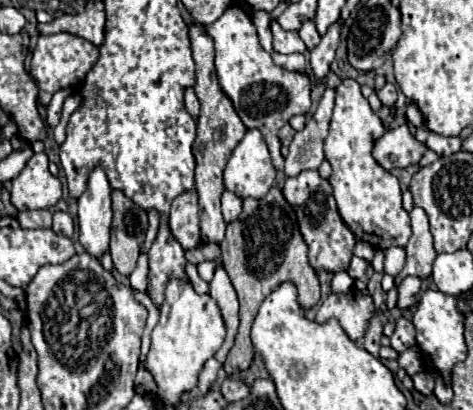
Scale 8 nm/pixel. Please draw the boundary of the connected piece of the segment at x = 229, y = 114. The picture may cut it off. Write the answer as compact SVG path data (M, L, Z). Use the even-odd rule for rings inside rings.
M190 26L190 40L192 40L192 52L194 52L194 62L196 62L196 96L200 100L200 116L196 122L196 142L204 144L204 154L196 154L196 192L198 192L198 202L200 202L200 234L202 242L222 242L224 238L224 228L226 222L220 212L220 196L224 192L224 182L222 182L222 172L224 166L236 148L236 142L244 138L246 126L238 118L238 114L232 108L230 98L220 90L216 72L214 72L214 44L212 38L204 32L200 26Z

